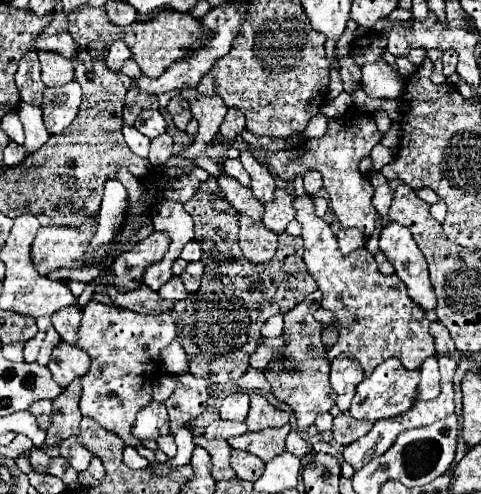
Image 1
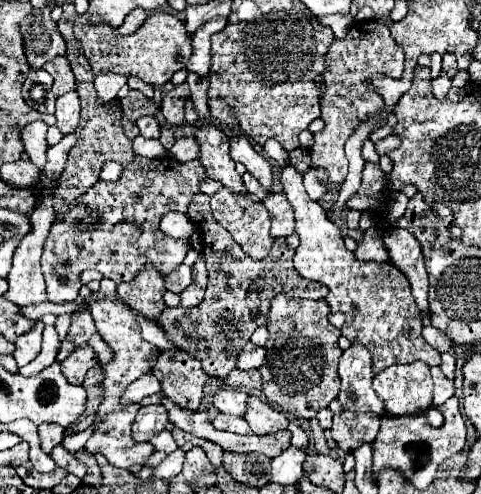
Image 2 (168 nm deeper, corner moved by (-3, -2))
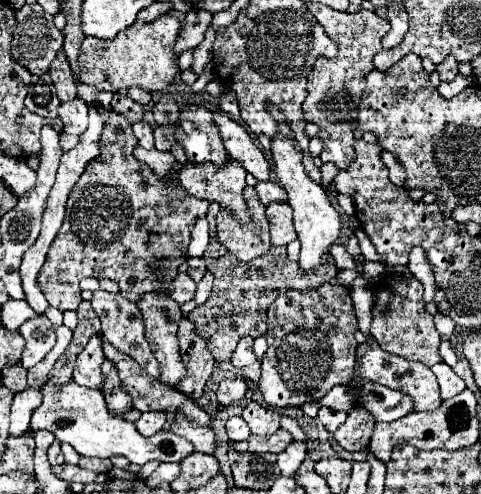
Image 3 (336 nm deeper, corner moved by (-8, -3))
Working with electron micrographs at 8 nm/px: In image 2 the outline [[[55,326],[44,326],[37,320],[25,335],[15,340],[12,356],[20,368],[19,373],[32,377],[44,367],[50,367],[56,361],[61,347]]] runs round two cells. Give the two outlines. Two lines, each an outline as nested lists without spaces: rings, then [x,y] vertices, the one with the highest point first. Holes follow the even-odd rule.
[[[37,320],[31,330],[15,340],[12,356],[15,357],[19,368],[29,364],[41,352],[43,331],[44,323]]]
[[[44,326],[42,333],[41,352],[29,364],[20,367],[19,373],[25,377],[32,377],[44,367],[50,367],[56,361],[57,354],[61,347],[55,326]]]

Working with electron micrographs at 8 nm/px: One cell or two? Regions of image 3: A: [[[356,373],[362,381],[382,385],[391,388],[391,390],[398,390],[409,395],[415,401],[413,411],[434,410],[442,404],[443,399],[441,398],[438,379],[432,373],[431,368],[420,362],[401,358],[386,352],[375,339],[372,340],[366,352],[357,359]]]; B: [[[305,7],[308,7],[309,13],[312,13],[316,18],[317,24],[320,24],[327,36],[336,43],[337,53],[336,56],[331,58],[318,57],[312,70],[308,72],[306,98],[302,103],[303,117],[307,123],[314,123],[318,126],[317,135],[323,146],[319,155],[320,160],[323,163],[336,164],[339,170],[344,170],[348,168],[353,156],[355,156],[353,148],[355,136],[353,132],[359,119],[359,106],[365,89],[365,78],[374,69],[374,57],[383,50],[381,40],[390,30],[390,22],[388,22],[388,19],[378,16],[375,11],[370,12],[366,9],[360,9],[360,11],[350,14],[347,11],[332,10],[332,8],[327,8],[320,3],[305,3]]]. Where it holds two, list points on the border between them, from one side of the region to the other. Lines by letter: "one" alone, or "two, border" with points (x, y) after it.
A: one
B: one

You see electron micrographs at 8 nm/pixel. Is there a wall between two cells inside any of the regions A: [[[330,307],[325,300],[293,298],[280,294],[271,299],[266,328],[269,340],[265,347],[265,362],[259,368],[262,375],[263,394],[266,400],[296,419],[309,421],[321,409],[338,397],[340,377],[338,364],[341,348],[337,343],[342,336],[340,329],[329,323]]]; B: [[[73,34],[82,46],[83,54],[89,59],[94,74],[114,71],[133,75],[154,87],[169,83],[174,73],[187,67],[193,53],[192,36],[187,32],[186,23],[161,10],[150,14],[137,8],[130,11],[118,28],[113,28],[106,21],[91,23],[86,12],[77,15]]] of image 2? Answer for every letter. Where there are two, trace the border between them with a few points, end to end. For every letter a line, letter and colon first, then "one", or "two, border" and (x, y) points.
A: one
B: two, border (149, 13), (142, 24), (129, 34), (120, 34), (116, 28)

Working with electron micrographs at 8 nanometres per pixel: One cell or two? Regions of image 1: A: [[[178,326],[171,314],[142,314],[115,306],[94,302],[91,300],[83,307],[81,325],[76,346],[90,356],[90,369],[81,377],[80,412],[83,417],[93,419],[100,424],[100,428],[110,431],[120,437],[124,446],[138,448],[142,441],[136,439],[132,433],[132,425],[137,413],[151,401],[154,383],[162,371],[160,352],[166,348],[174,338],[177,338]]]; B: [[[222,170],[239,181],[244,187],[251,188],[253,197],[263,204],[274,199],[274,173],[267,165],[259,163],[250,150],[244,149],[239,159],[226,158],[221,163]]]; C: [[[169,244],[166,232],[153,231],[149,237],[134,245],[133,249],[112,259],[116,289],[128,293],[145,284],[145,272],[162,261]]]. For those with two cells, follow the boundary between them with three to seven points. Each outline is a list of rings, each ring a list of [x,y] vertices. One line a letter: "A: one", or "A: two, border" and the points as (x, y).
A: one
B: two, border (239, 159), (250, 178), (251, 187)
C: one

